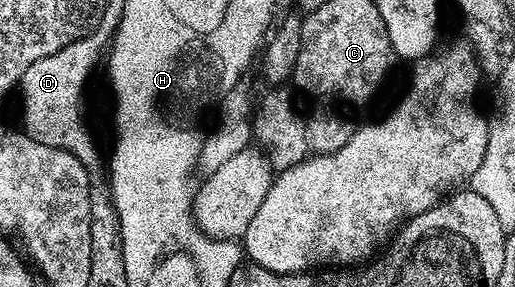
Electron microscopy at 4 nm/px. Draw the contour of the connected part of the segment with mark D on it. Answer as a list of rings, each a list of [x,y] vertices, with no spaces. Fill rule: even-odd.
[[[96,22],[90,33],[61,48],[56,55],[41,57],[25,70],[17,86],[17,95],[23,98],[22,130],[32,135],[41,145],[60,147],[73,153],[79,149],[91,151],[92,138],[88,133],[88,120],[84,118],[83,86],[91,70],[108,54],[112,36],[105,33],[104,25]]]

